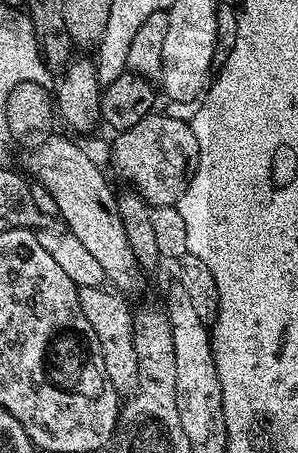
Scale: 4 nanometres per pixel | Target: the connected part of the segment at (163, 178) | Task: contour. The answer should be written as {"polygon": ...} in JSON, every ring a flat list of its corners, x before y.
{"polygon":[[150,113,139,121,139,125,131,125,131,129,116,132,113,139,113,167,126,179,128,186,144,197,150,208,171,207,187,186,187,176,190,174,191,165,196,164,199,155,199,145,195,141,192,126,173,115,157,115]]}

